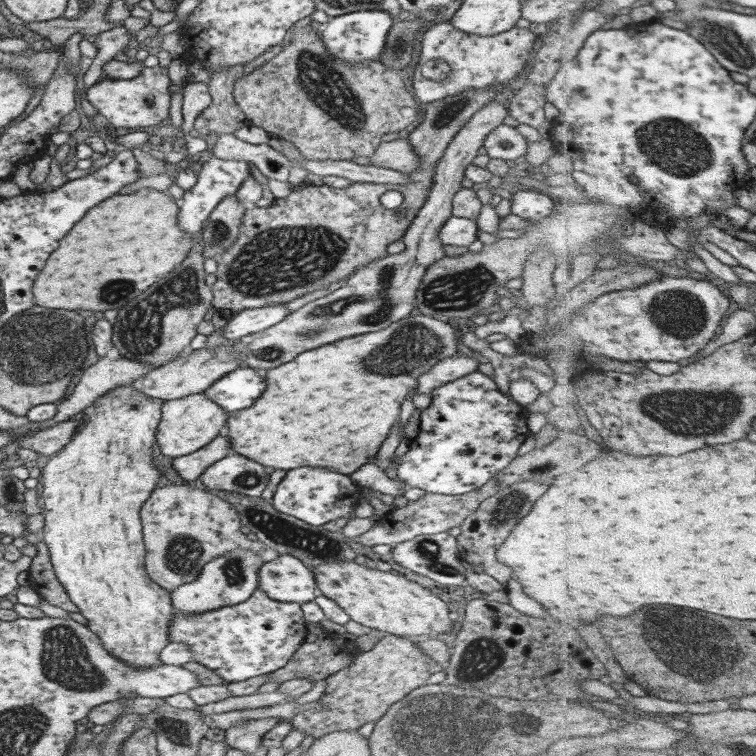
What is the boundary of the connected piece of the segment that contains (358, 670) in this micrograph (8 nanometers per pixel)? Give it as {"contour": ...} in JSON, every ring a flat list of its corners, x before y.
{"contour":[[394,634,383,637,370,651,359,652,351,664,327,679,326,690,319,698,319,702,327,704,327,710,301,711,291,720,292,726,315,739,336,731,359,730,367,722,382,718,395,702,426,685,443,668,422,652,412,637,406,639]]}

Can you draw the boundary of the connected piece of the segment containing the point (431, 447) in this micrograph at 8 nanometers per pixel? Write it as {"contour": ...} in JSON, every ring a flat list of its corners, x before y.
{"contour":[[478,370,463,376,462,378,447,382,438,388,434,388,431,392,431,403,423,409,420,413,419,432,417,437,410,440,408,451,399,459,399,463,396,465,396,476,400,480,403,480,407,486,414,488,421,488,428,493,445,494,445,495,460,495,472,492,480,488,483,484,486,484,493,476,496,476,501,470,504,470,510,463,511,460,518,456,518,448,526,438,530,435,534,428,537,417,533,410,523,407,519,402,511,399,506,394,502,393,494,379,488,377,487,373,482,373]]}

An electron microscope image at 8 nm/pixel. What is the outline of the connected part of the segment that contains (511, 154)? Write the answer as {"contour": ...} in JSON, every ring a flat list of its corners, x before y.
{"contour":[[501,125,488,134,483,146,490,159,502,159,511,164,526,154,528,143,517,128]]}

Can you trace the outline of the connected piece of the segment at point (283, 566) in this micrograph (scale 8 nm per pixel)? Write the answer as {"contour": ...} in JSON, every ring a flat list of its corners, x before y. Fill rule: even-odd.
{"contour":[[290,554,266,562,259,570,258,588,270,599,302,605,318,595,312,569]]}

